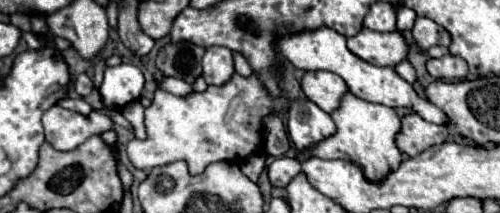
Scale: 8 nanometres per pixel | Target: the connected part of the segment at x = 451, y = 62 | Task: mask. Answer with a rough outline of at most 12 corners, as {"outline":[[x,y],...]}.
{"outline":[[446,54],[426,68],[438,80],[464,80],[466,62]]}

